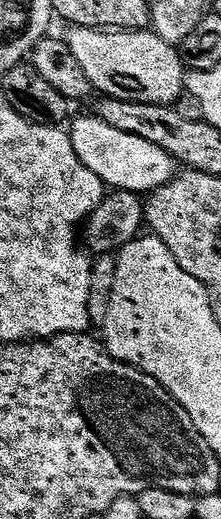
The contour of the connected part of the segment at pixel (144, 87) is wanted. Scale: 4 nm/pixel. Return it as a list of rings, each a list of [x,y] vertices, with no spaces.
[[[72,26],[65,40],[100,96],[149,105],[175,105],[185,91],[185,64],[180,48],[161,41],[154,31]]]

